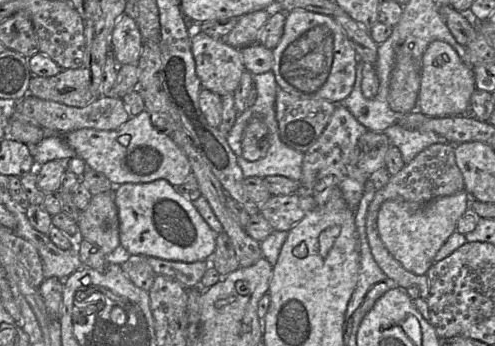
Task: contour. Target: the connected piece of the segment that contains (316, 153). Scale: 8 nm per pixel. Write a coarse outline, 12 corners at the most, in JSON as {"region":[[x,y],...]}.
{"region":[[336,105],[303,154],[299,192],[337,185],[355,211],[366,176],[356,145],[368,130]]}

